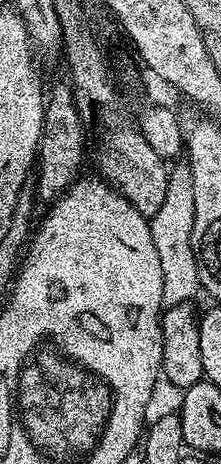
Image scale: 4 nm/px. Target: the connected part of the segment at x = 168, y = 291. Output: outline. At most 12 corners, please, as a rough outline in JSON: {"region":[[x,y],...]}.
{"region":[[191,165],[150,219],[165,307],[201,293]]}

